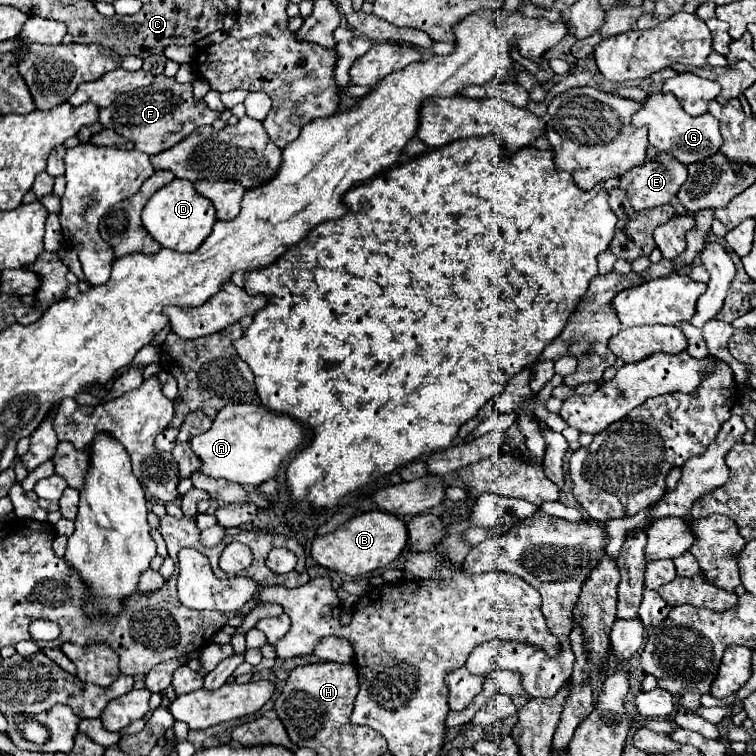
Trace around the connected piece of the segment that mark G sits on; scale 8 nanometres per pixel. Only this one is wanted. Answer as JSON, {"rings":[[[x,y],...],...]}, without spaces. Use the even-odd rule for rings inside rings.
{"rings":[[[648,91],[648,97],[644,99],[642,107],[632,115],[632,125],[648,127],[650,145],[662,153],[670,153],[674,159],[678,159],[684,165],[696,163],[700,159],[706,159],[708,155],[718,153],[722,143],[718,121],[710,113],[704,113],[700,117],[690,117],[688,113],[682,111],[678,99],[672,93]]]}

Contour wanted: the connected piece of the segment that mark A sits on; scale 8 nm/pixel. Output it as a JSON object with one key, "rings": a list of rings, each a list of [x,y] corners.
{"rings":[[[230,403],[216,415],[206,433],[190,439],[190,447],[200,457],[204,475],[256,487],[276,475],[280,463],[300,445],[302,437],[302,427],[292,417],[270,413],[252,403]]]}

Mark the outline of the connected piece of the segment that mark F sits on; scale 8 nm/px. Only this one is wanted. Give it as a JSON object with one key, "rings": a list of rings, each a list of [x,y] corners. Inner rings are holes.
{"rings":[[[156,75],[154,81],[148,87],[134,89],[130,93],[120,95],[112,105],[100,109],[98,121],[114,129],[118,135],[134,143],[134,149],[144,151],[148,155],[158,155],[176,143],[180,143],[184,137],[188,137],[196,127],[212,125],[218,119],[220,113],[210,111],[206,103],[196,103],[192,99],[192,85],[180,85],[172,77]]]}

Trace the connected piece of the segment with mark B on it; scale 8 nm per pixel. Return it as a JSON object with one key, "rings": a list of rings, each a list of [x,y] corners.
{"rings":[[[372,509],[352,517],[334,533],[316,537],[310,553],[312,553],[312,559],[326,569],[346,573],[350,577],[360,577],[374,569],[390,565],[402,553],[406,543],[408,543],[408,531],[404,521],[392,513]]]}

